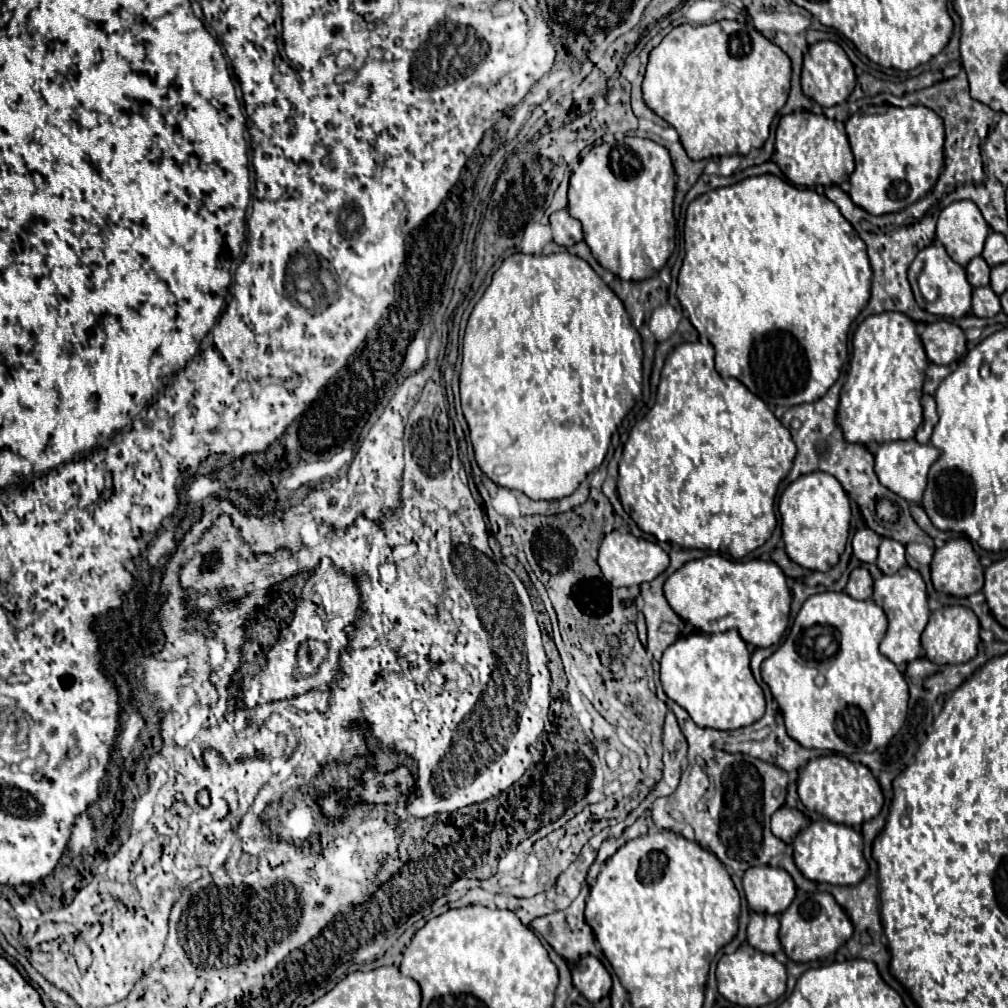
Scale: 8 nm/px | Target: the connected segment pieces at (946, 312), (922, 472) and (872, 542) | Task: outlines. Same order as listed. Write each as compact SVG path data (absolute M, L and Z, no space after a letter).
M932 243L924 247L914 263L908 269L910 283L916 285L920 295L924 297L924 309L932 315L942 315L950 319L960 319L970 313L970 297L972 297L972 285L966 279L966 271L962 265L950 259L942 243Z
M916 439L886 441L886 443L880 443L880 447L876 451L874 469L884 487L888 487L890 491L894 491L896 495L900 495L902 499L906 499L910 503L920 503L924 489L926 489L928 469L932 467L934 461L938 461L940 455L942 455L940 449L936 449L934 445L922 445Z
M872 529L856 531L851 540L853 556L858 557L864 563L874 563L878 557L880 541L882 541L882 537Z

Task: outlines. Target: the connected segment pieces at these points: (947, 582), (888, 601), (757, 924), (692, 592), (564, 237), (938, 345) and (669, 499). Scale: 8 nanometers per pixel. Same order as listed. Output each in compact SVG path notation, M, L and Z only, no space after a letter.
M966 537L950 539L936 549L930 569L936 591L968 597L984 587L984 569Z
M902 567L894 575L882 575L874 583L874 601L884 609L890 625L886 631L886 637L880 643L880 653L886 655L892 663L902 665L910 663L920 655L920 635L924 627L928 625L930 609L928 609L928 595L926 585L922 581L922 575L912 567Z
M752 913L752 919L748 923L748 943L754 949L760 949L762 953L772 955L782 949L778 929L780 929L780 921L776 915Z
M708 555L680 567L664 585L668 603L684 621L704 633L738 629L740 637L754 647L776 645L790 613L790 589L786 575L774 561L730 561L720 555Z
M566 209L552 213L550 215L550 225L552 225L552 231L554 231L554 241L558 245L570 247L584 237L580 221L576 221Z
M950 321L930 323L922 333L922 343L928 359L940 365L950 365L966 353L966 335Z
M682 343L682 345L672 349L672 353L668 355L668 359L664 363L662 379L660 379L660 385L658 385L654 407L644 415L642 421L638 421L632 427L628 441L626 441L626 445L623 445L622 461L620 461L618 468L618 495L620 495L624 511L636 521L636 525L644 533L654 535L658 541L662 541L662 543L678 543L680 547L688 547L688 549L724 553L724 555L730 555L734 559L740 559L744 555L748 555L750 551L758 549L760 545L764 545L770 539L770 535L772 535L772 531L776 527L774 497L776 497L780 481L792 469L794 455L796 455L796 445L792 443L790 431L774 417L774 413L768 409L768 405L764 401L760 401L760 397L750 393L744 385L740 385L738 379L722 379L716 373L712 345Z

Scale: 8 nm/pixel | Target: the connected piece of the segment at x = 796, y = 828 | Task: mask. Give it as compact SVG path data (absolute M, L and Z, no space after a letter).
M780 807L774 815L772 815L772 833L782 839L784 843L792 843L794 837L804 831L808 827L808 819L804 817L802 811L798 809L788 809L788 807Z

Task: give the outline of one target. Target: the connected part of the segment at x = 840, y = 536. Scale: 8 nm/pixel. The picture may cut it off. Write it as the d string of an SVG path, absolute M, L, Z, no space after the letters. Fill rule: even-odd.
M822 471L800 475L780 495L778 509L786 553L794 563L814 571L828 571L838 563L850 531L850 499L836 477Z

